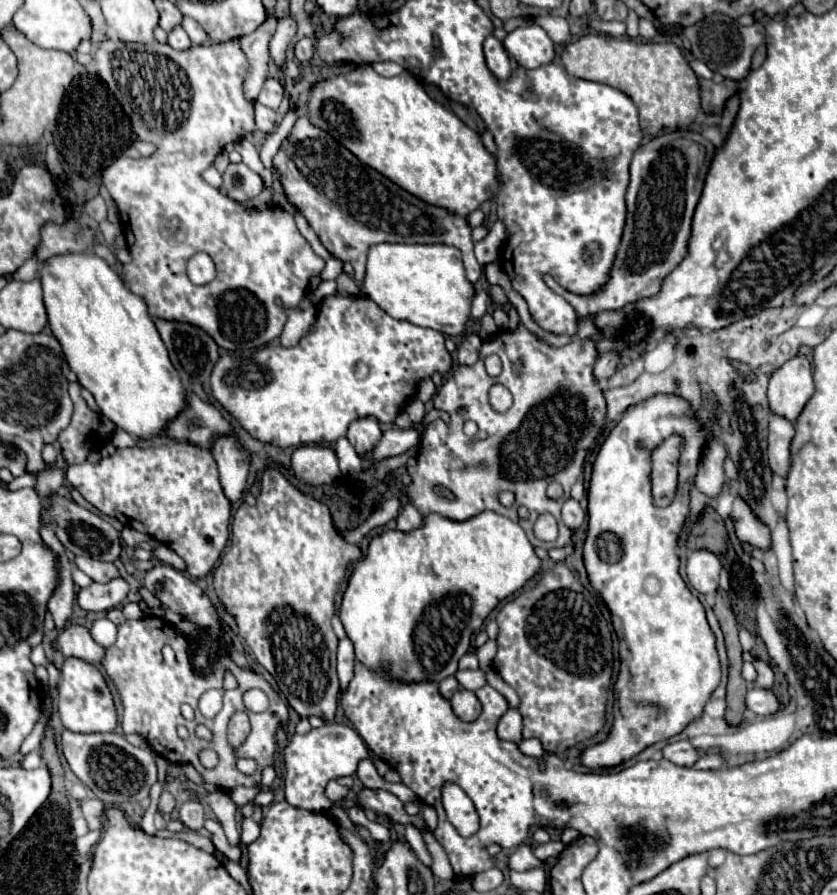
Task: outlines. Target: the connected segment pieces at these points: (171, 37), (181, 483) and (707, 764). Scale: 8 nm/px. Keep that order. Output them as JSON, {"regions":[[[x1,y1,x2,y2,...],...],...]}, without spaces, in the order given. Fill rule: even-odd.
{"regions":[[[176,25,176,29,172,29,168,33,168,45,174,47,174,49,188,49,192,43,190,43,186,31,180,25]],[[154,441,150,443,150,447,116,449,114,455,104,457,100,463,94,465,88,461,70,465,66,471,66,479,82,493,88,503,92,503,102,513,116,517,120,523,150,535,152,539,178,553,186,561,186,573,192,577,206,577,214,569,214,563,220,559,228,543,230,501,228,497,224,497,218,465,210,449,202,449,188,441]],[[706,753,694,767,696,769,720,769,724,765,724,757,720,753]]]}

